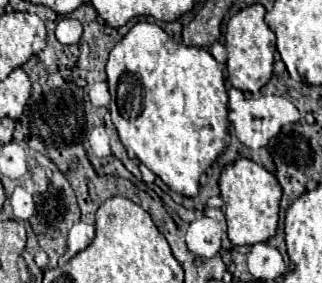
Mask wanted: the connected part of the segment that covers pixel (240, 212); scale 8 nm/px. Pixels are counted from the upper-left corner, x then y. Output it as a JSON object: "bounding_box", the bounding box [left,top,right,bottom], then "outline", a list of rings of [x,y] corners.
{"bounding_box":[220,158,282,246],"outline":[[[240,158],[228,164],[220,174],[220,196],[224,200],[228,238],[234,246],[252,246],[258,242],[266,242],[276,234],[282,188],[276,176],[270,174],[264,166],[248,158]]]}

